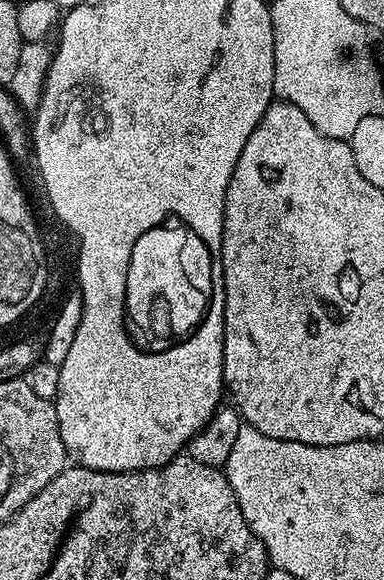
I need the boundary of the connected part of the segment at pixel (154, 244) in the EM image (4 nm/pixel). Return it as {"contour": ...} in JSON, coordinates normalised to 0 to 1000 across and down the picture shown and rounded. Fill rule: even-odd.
{"contour":[[[424,367],[404,393],[372,400],[362,414],[352,414],[352,428],[341,428],[341,448],[331,462],[331,503],[326,505],[326,531],[331,548],[367,567],[367,576],[385,579],[393,571],[424,572],[435,559],[451,559],[451,566],[471,569],[497,562],[508,552],[487,552],[487,541],[461,541],[466,521],[497,521],[508,538],[518,538],[529,517],[503,517],[508,503],[497,493],[487,493],[487,476],[477,476],[466,459],[466,428],[482,421],[482,379],[461,367]],[[482,500],[497,500],[497,507],[482,510]],[[487,514],[487,517],[471,517]]]}

